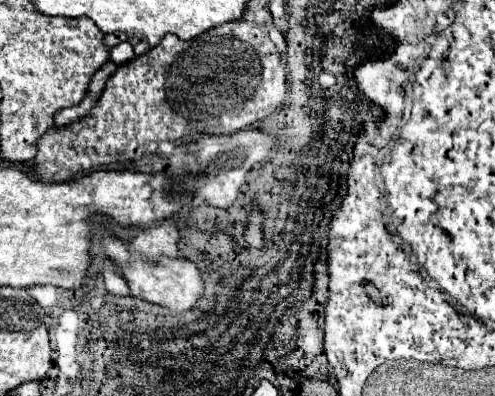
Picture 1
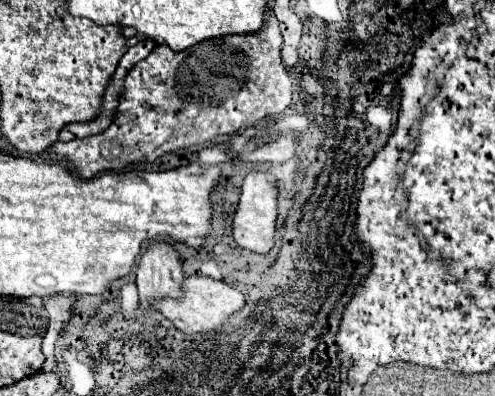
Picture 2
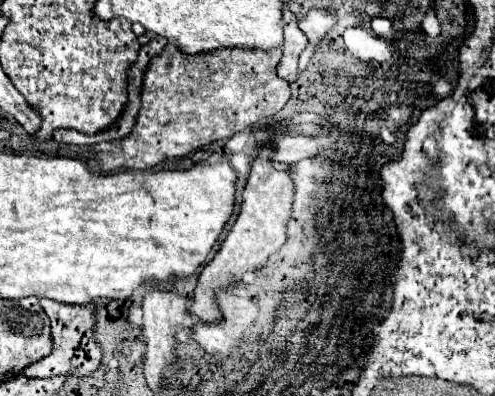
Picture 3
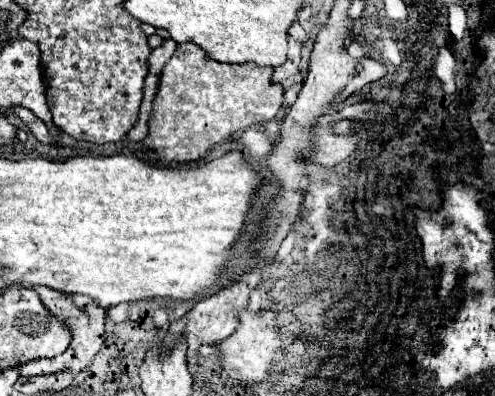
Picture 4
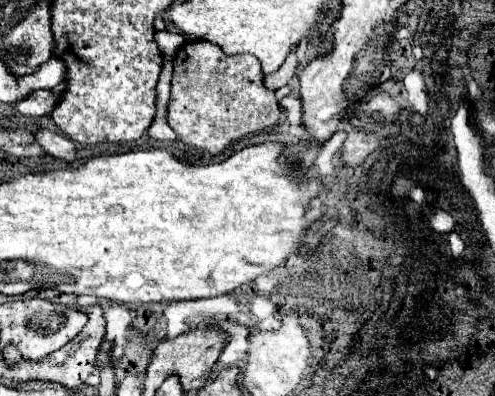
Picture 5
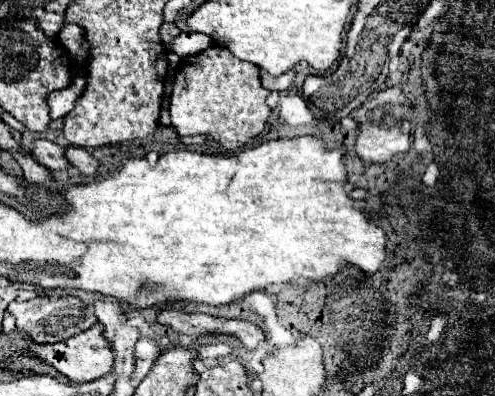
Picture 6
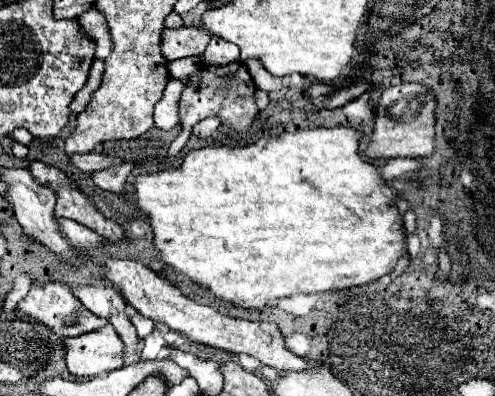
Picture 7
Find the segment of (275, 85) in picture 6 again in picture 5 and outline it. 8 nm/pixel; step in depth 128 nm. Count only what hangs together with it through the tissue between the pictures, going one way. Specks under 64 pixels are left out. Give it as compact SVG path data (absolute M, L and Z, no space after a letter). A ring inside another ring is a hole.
M292 52L292 54L288 56L288 60L284 62L284 66L282 66L278 72L274 72L274 74L270 74L270 76L264 76L264 86L266 86L268 90L278 90L278 88L286 86L286 84L294 78L296 68L298 68L298 62L296 62L296 54Z

